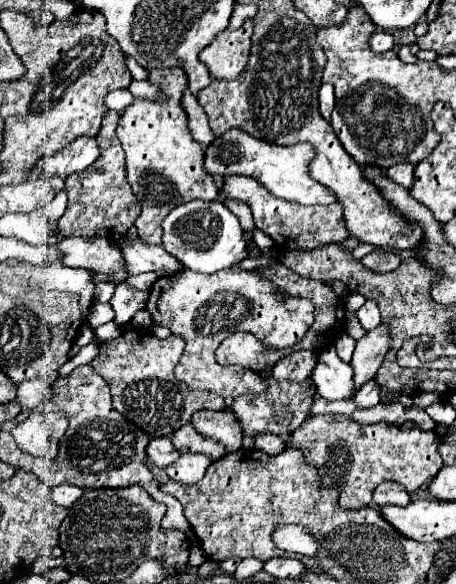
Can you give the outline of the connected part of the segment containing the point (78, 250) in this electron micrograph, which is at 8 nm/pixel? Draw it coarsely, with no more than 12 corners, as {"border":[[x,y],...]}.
{"border":[[108,238],[60,242],[66,266],[100,272],[114,284],[130,276]]}

